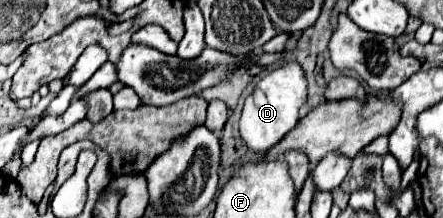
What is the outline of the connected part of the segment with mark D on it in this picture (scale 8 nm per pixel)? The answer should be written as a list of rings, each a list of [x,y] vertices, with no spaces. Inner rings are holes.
[[[289,62],[265,78],[255,86],[253,94],[245,100],[245,108],[241,114],[241,138],[253,152],[267,152],[275,146],[299,120],[299,110],[307,100],[307,80],[303,68],[297,62]]]

